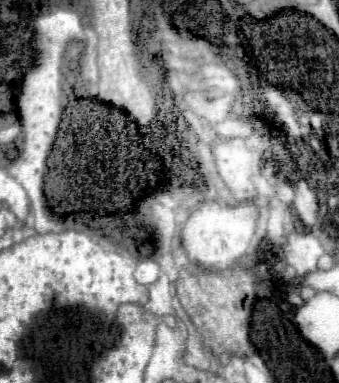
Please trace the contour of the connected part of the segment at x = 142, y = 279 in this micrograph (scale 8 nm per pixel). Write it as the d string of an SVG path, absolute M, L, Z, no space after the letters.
M150 258L148 260L142 260L140 266L138 266L138 270L136 270L136 280L140 284L148 286L148 284L152 284L156 280L158 272L160 272L160 266L154 260L150 260Z

